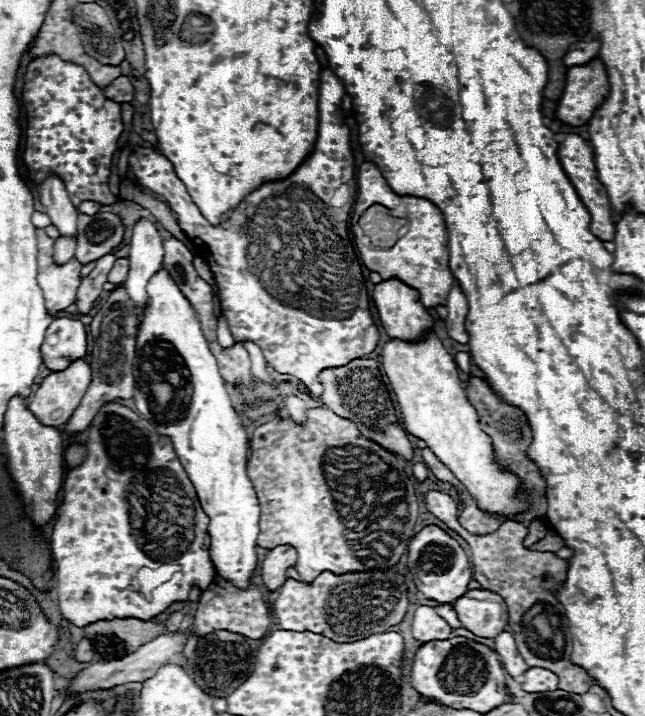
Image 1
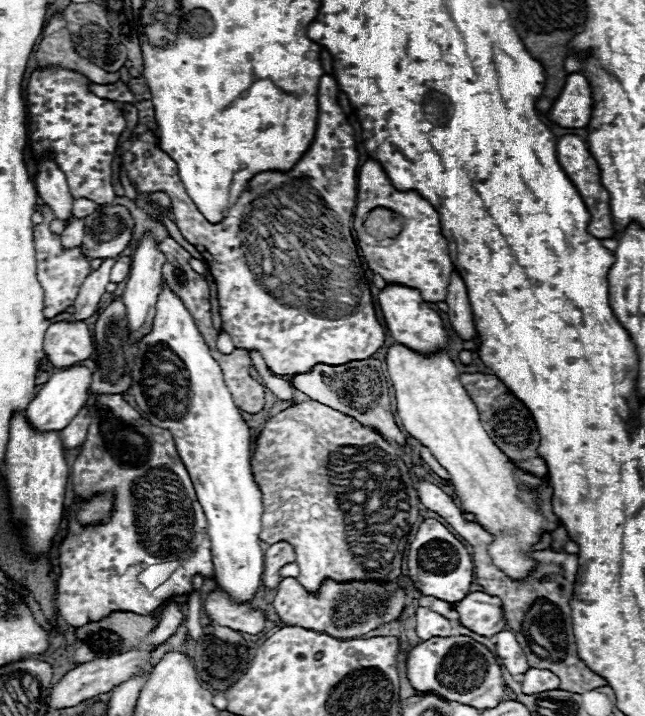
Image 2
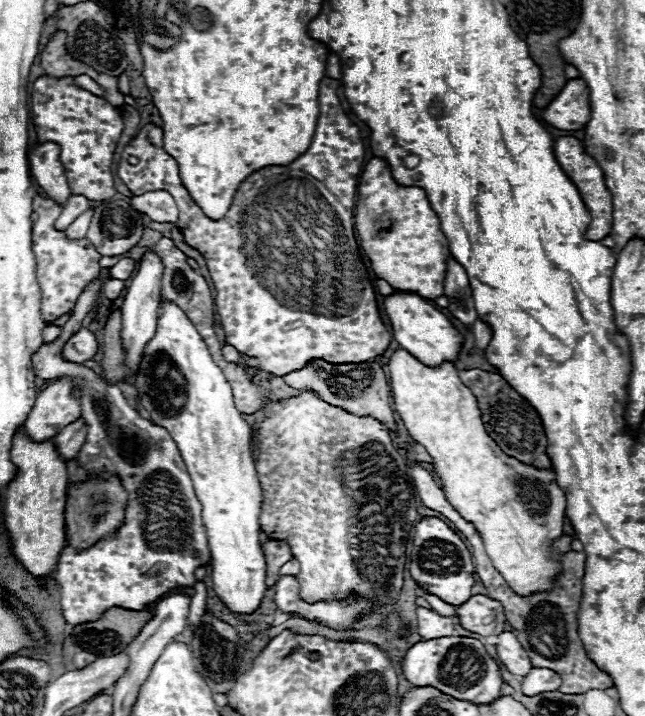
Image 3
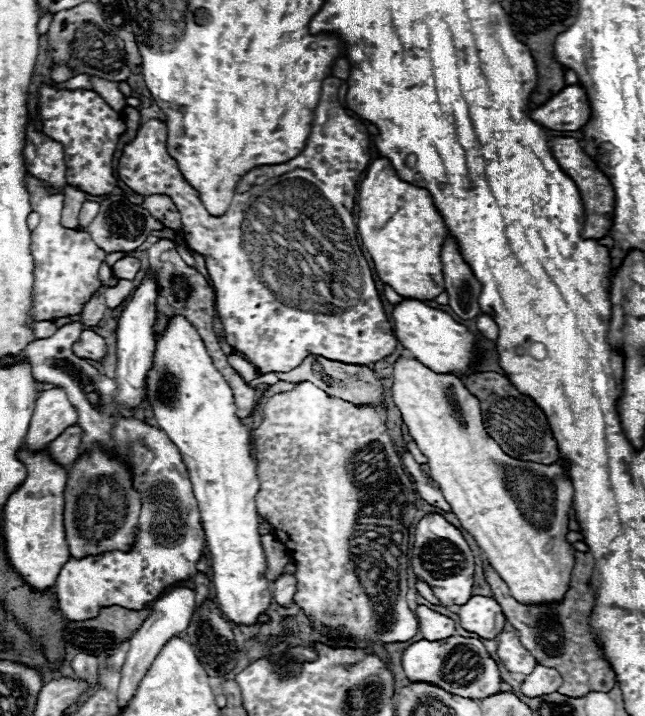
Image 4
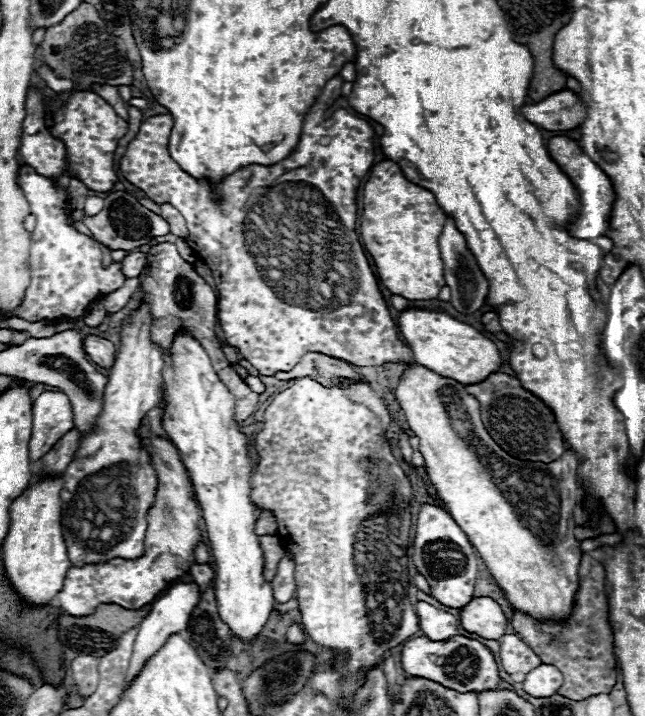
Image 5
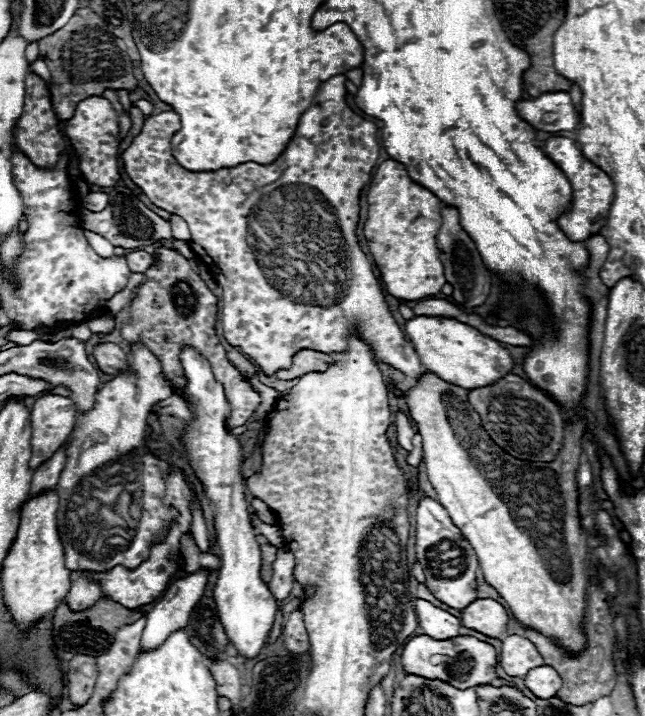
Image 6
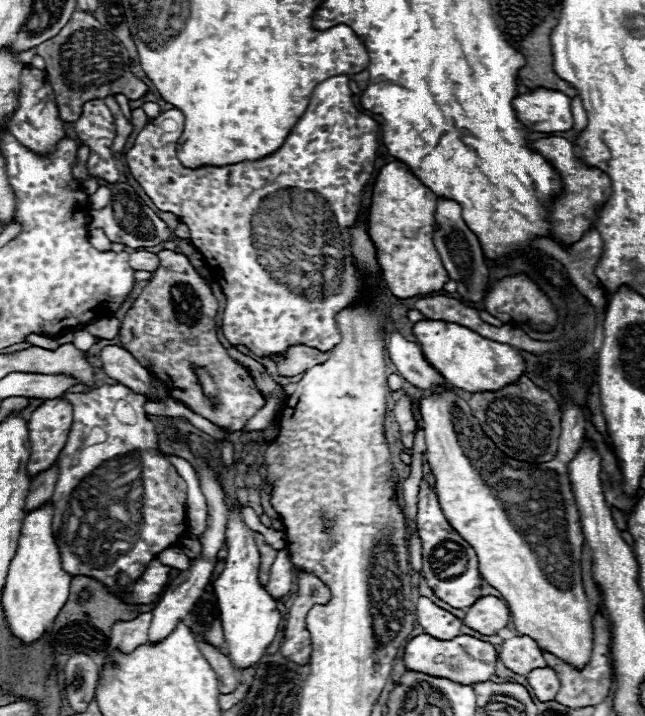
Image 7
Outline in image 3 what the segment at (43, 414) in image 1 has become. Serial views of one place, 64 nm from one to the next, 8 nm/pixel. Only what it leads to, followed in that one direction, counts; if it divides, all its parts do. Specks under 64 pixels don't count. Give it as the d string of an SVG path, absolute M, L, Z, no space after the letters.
M56 380L34 402L28 420L24 422L26 434L34 442L50 440L62 430L64 426L72 424L80 418L80 402L78 396L72 394L70 380Z

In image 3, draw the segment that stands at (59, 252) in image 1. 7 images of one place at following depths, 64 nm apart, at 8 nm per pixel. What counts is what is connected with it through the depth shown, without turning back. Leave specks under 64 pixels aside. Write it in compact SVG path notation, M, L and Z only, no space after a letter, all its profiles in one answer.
M88 208L86 212L82 212L82 214L66 228L68 238L82 238L82 236L86 236L86 230L88 230L88 224L90 224L90 220L92 220L92 214L94 214L94 208Z

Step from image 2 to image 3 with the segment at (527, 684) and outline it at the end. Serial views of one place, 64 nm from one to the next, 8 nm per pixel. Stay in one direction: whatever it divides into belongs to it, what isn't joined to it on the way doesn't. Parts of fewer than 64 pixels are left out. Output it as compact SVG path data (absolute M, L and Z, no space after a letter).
M532 668L522 680L522 692L526 696L536 696L542 692L554 692L562 684L560 676L550 668Z

